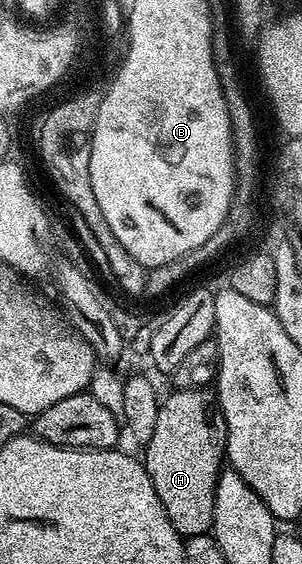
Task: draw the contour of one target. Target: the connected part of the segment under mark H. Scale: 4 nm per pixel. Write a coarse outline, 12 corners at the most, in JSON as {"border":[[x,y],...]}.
{"border":[[204,389],[160,401],[145,467],[180,536],[215,527],[226,425]]}

